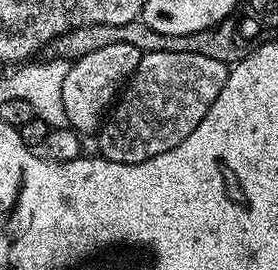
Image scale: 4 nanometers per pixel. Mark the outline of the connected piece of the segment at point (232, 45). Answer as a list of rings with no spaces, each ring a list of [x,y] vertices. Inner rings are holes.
[[[134,20],[124,24],[92,24],[91,27],[75,28],[74,31],[54,42],[54,50],[59,58],[73,61],[82,55],[88,55],[91,51],[98,51],[99,48],[110,47],[111,44],[125,43],[132,47],[137,47],[141,54],[153,53],[154,51],[175,51],[186,52],[187,54],[202,54],[210,59],[217,59],[218,62],[227,62],[228,53],[243,55],[249,52],[250,44],[240,33],[235,33],[229,27],[220,27],[215,30],[195,32],[193,35],[170,36],[161,35],[158,31],[151,30],[142,20]]]

